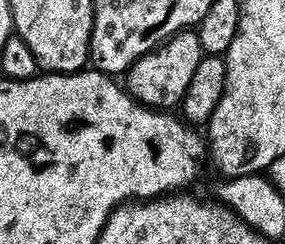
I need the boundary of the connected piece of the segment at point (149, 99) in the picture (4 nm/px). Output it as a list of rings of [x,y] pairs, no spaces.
[[[188,29],[179,32],[178,35],[167,40],[162,47],[156,51],[150,51],[145,57],[141,57],[126,72],[126,90],[132,99],[144,107],[152,109],[175,109],[182,104],[185,93],[189,93],[189,84],[193,82],[194,75],[197,74],[197,65],[205,57],[205,52],[198,34],[194,30]]]

